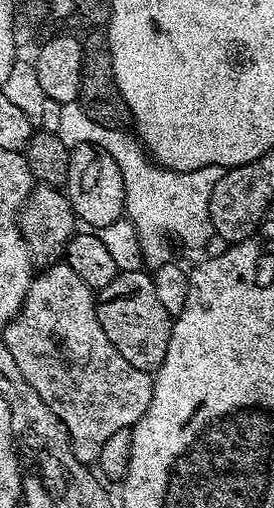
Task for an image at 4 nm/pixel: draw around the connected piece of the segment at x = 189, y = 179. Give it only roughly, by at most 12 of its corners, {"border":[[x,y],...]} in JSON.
{"border":[[63,104],[55,134],[117,161],[136,231],[213,239],[224,168],[170,171],[130,130]]}

